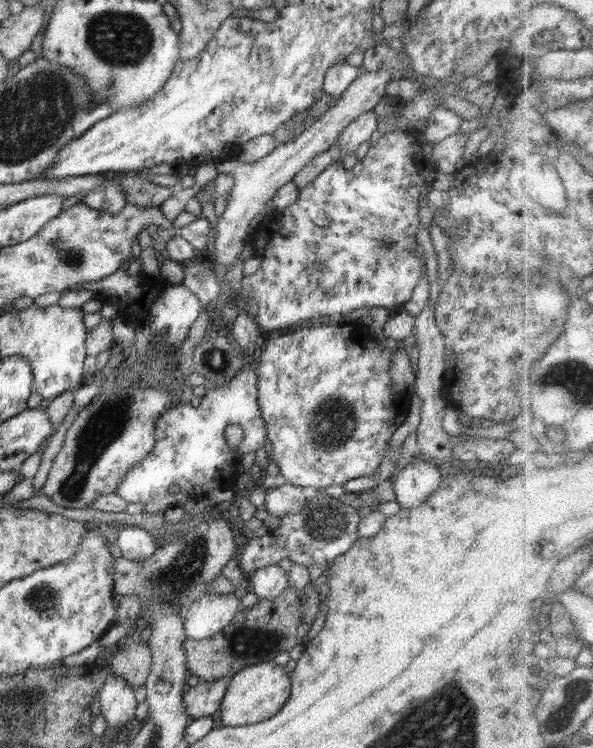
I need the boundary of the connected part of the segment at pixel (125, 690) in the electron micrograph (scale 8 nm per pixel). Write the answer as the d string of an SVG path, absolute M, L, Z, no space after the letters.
M110 675L98 692L101 714L108 729L121 730L136 726L135 710L139 703L134 697L136 688L126 684L122 676Z

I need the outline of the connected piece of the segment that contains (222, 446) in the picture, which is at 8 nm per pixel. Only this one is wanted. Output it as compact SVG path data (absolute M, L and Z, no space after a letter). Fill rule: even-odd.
M243 367L222 386L208 386L198 408L190 403L179 403L174 409L164 412L154 424L154 450L142 458L142 462L134 464L115 493L128 504L142 502L143 512L157 514L178 505L181 497L169 493L170 486L180 486L182 495L194 501L214 488L233 489L234 482L223 482L222 478L238 477L243 456L268 445L265 422L257 400L257 382L257 372ZM232 424L244 430L244 438L238 446L230 448L222 433L226 426Z

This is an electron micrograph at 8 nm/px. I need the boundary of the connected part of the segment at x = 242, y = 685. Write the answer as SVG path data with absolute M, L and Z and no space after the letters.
M274 661L254 664L231 678L220 705L223 726L247 726L272 718L290 696L291 673Z

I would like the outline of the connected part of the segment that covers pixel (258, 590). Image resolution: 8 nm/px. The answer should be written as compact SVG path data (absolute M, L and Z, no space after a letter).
M279 564L270 565L254 571L249 582L259 600L273 600L289 586L289 574Z

